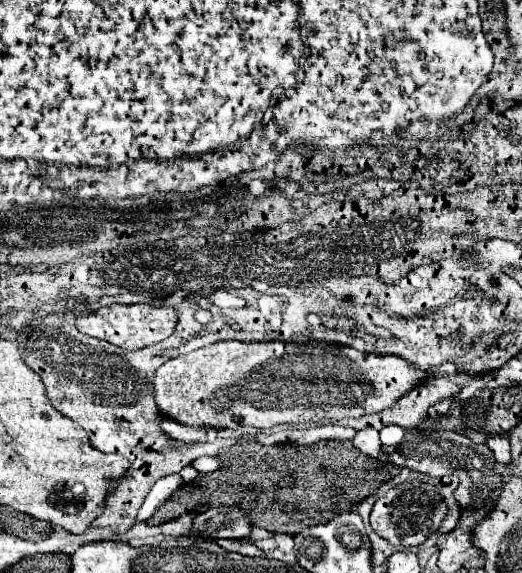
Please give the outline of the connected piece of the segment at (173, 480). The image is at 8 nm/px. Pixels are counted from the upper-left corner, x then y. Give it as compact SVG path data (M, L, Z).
M165 475L161 477L153 489L149 491L149 495L145 497L141 509L139 509L139 515L137 515L137 521L135 523L141 523L145 519L149 519L165 501L171 493L175 493L175 489L179 489L179 485L183 483L183 479L179 475Z

